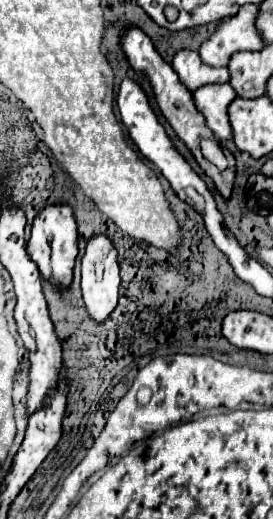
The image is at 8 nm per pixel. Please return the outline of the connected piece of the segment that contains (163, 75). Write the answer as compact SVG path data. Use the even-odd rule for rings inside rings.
M130 28L130 30L126 30L126 34L124 34L124 38L122 38L122 50L124 50L130 66L132 66L136 72L146 74L146 76L150 78L152 88L154 88L154 92L156 92L156 102L158 102L162 114L166 116L168 124L174 128L174 132L180 136L180 140L190 148L190 152L194 154L196 162L200 164L200 168L214 180L218 192L228 200L230 194L232 194L234 178L236 178L236 160L234 160L234 156L230 154L230 150L224 148L224 154L226 154L226 158L230 160L230 168L224 170L224 172L220 172L212 162L208 162L208 160L202 156L202 152L200 152L200 140L202 140L202 138L214 138L214 134L212 134L212 130L208 128L204 116L202 116L202 114L198 112L198 108L194 106L192 92L180 82L180 78L178 78L178 74L172 70L172 66L162 60L162 56L154 50L152 40L150 40L148 36L144 36L144 32L142 32L140 28L136 28L136 30Z

